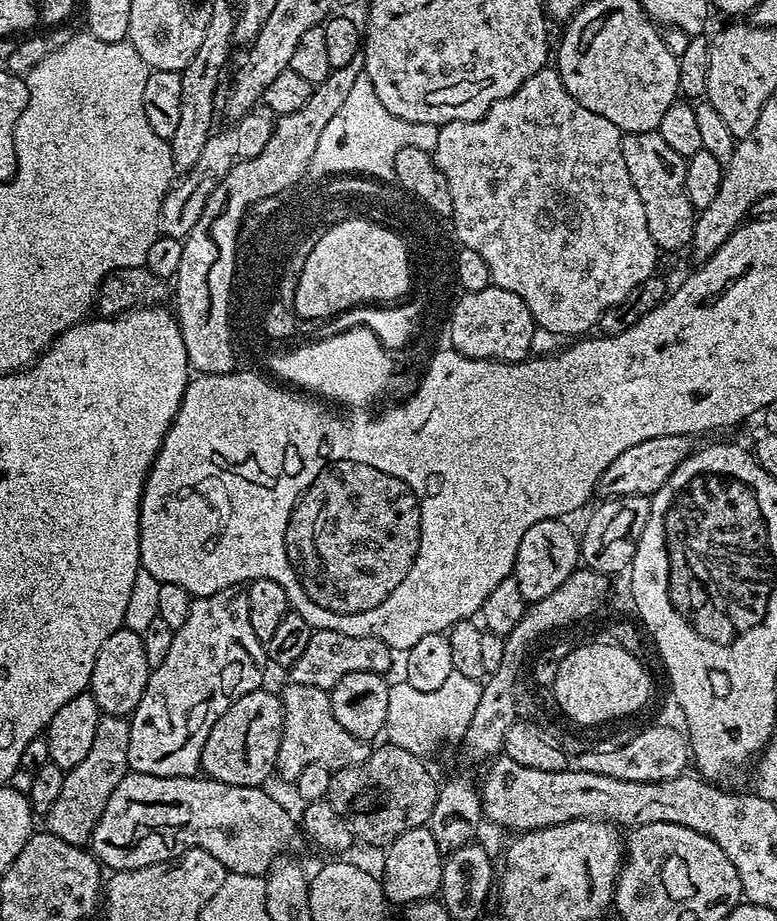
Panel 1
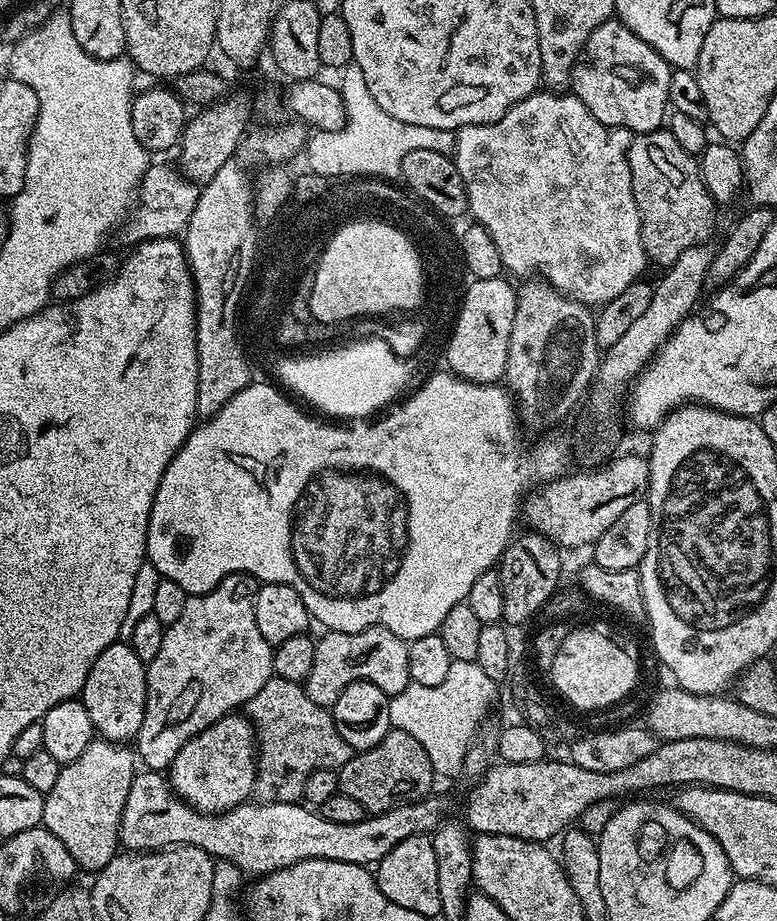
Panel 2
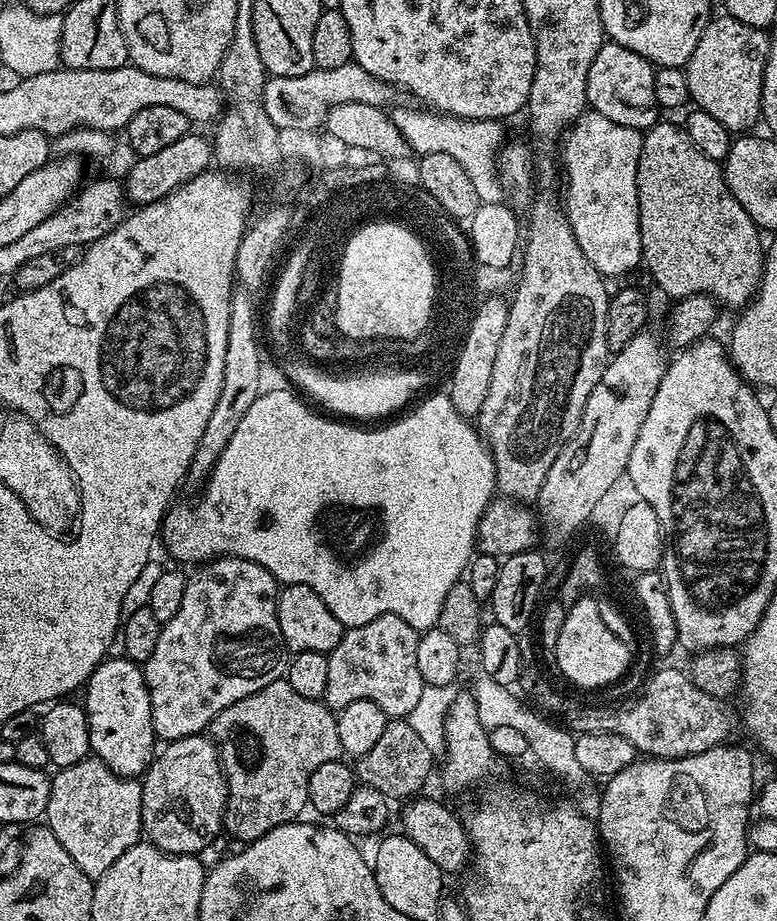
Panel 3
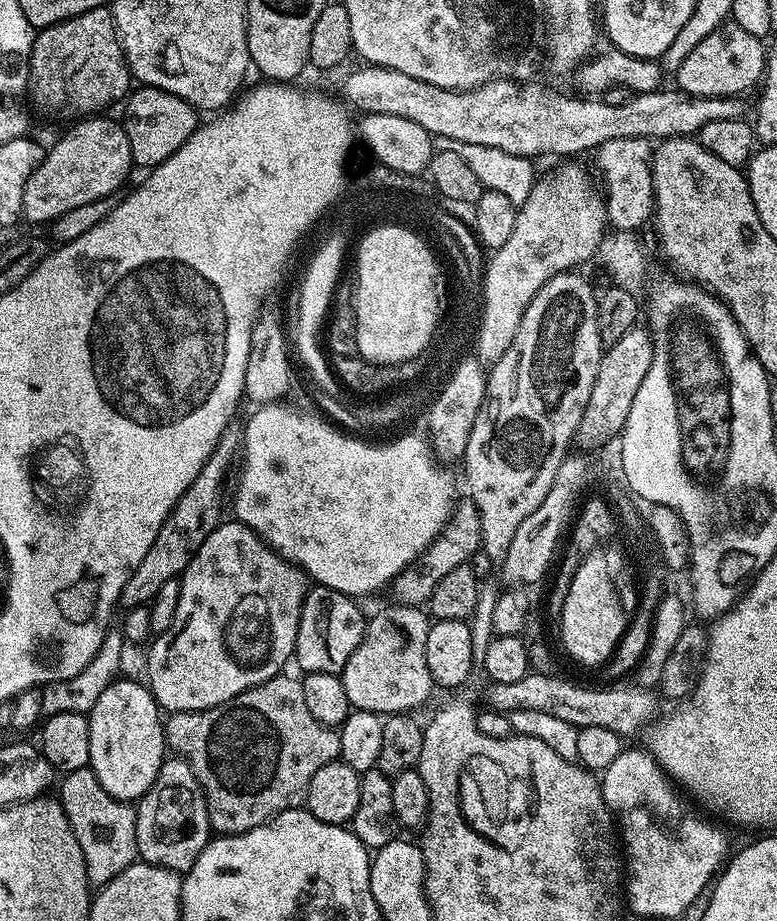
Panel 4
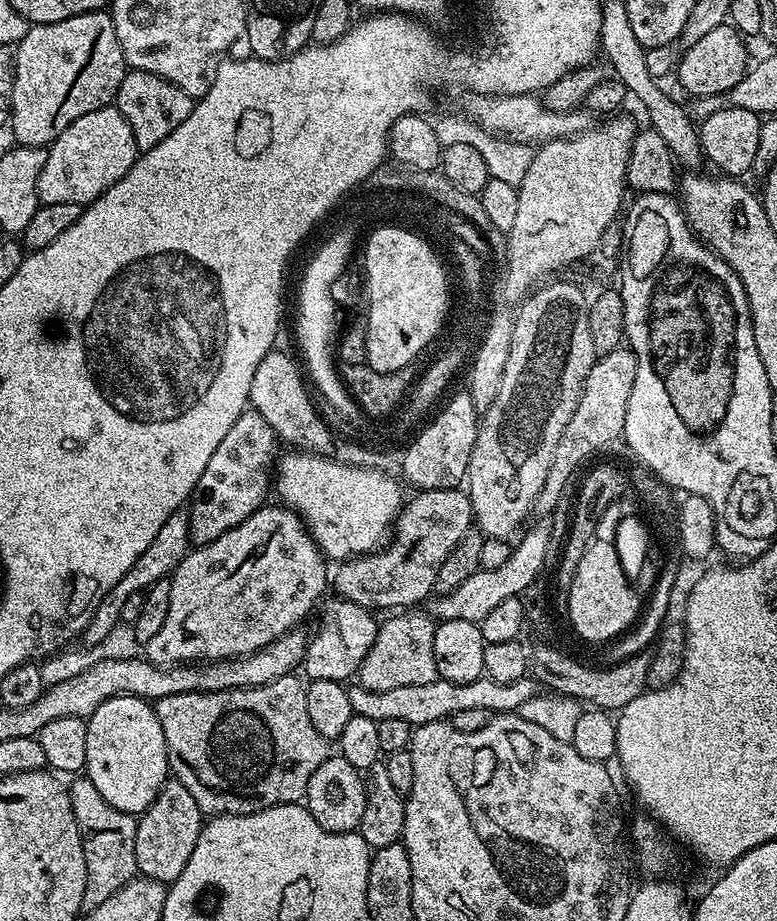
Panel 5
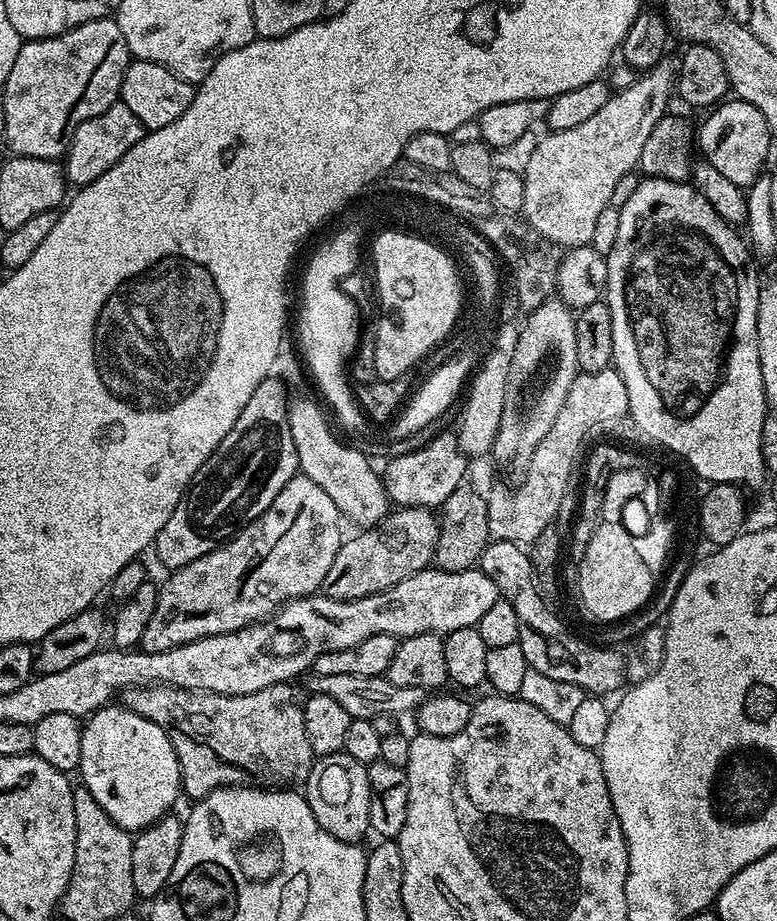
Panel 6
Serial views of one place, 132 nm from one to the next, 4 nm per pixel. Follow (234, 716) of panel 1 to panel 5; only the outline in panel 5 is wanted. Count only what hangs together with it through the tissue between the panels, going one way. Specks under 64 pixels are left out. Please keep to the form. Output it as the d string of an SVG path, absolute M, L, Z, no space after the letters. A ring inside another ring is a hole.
M175 778L164 781L162 790L154 802L136 821L136 871L145 880L157 880L159 884L170 886L186 870L190 854L194 854L194 842L202 827L202 813L194 794L182 786Z

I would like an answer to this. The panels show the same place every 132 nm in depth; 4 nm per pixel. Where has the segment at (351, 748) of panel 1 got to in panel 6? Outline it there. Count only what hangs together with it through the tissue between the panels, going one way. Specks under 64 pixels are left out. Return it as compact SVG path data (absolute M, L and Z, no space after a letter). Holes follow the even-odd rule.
M152 684L149 688L126 688L122 693L123 707L129 708L134 714L154 722L170 738L170 742L176 751L178 766L180 767L180 783L185 797L192 796L193 801L201 800L203 796L209 796L215 788L227 788L229 786L255 786L258 788L271 788L273 790L284 790L289 786L307 785L308 776L312 773L314 753L310 746L310 738L306 738L306 726L304 725L304 710L298 703L296 696L292 693L293 685L275 684L266 686L266 690L246 694L245 696L223 696L217 692L194 692L190 688L171 688L168 684Z

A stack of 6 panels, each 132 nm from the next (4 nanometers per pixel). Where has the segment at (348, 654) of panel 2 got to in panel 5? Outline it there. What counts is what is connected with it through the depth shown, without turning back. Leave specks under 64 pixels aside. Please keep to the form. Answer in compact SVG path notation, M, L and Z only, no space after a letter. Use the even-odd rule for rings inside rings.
M404 610L399 614L392 614L388 621L381 623L376 630L374 646L366 654L360 664L358 673L359 687L370 690L395 690L398 686L426 686L426 682L438 679L434 666L434 634L437 621L424 610Z

